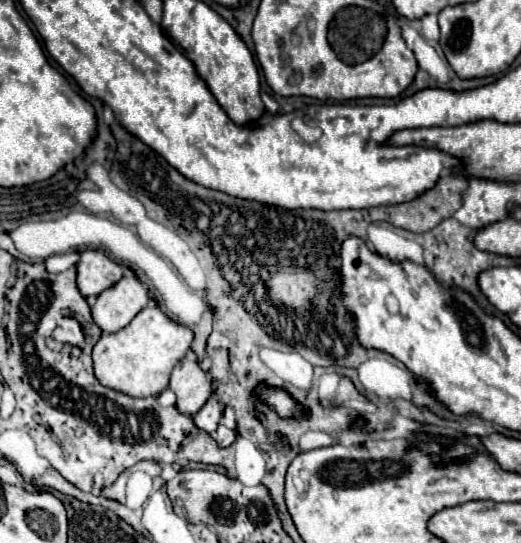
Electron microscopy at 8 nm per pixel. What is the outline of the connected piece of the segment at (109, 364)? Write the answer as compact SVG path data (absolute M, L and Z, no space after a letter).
M143 308L125 328L113 334L103 334L93 348L93 368L97 380L113 390L135 398L157 396L169 386L173 366L189 352L193 342L193 330L169 320L161 308Z

